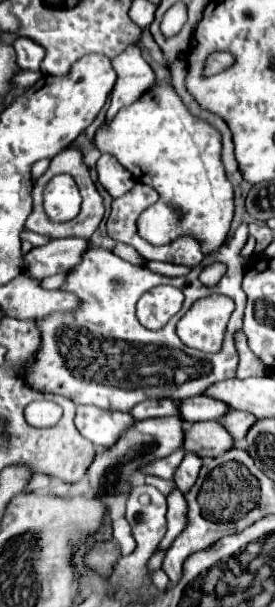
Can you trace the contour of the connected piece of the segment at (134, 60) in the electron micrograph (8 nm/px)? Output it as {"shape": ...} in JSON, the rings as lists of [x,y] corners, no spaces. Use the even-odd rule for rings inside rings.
{"shape":[[[128,47],[126,53],[112,59],[112,65],[118,73],[116,85],[112,89],[112,101],[106,113],[106,121],[110,121],[120,107],[132,105],[140,95],[144,95],[156,81],[152,67],[142,57],[140,47]]]}

